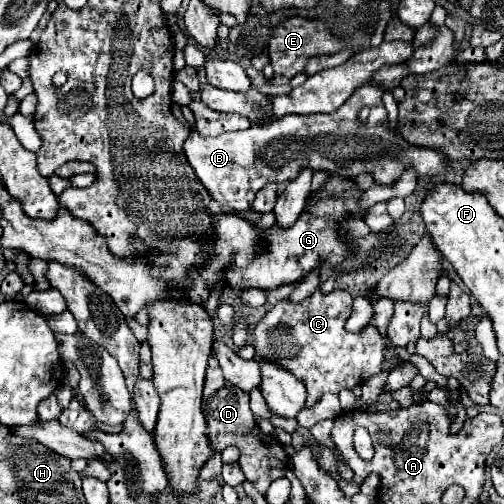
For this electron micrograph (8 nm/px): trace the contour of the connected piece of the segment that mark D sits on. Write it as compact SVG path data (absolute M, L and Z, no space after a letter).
M211 358L211 364L207 368L205 376L205 390L203 390L203 412L209 426L209 442L213 450L221 450L227 446L237 446L241 450L239 466L245 472L247 480L253 482L259 494L265 494L269 484L277 478L285 476L285 470L291 466L291 460L279 440L275 436L263 436L261 428L257 426L251 410L249 410L249 394L243 390L237 390L231 382L225 382L225 376L221 374L217 358Z

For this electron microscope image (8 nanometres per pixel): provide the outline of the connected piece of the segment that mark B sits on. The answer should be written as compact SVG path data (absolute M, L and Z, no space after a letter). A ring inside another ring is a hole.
M365 84L361 90L353 92L353 98L345 102L339 110L331 114L289 114L285 118L279 118L275 122L259 122L253 124L245 132L233 132L233 134L223 134L217 138L203 138L197 130L191 130L191 136L185 142L185 154L189 164L193 166L195 174L203 182L203 186L209 190L211 198L221 202L229 210L251 210L255 194L269 182L289 182L297 178L297 174L303 168L309 168L313 172L325 170L327 174L339 174L341 178L355 178L357 174L371 174L375 184L391 186L395 184L401 174L407 168L413 168L417 178L423 176L435 176L441 174L441 166L447 166L449 158L445 158L439 150L429 150L429 148L419 148L407 144L401 134L389 126L387 120L387 110L383 106L382 95L384 91L379 86ZM363 106L369 106L369 118L367 122L359 122L359 110Z

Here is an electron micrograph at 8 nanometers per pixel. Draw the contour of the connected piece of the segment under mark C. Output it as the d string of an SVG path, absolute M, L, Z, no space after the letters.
M317 288L301 302L281 300L253 328L251 346L255 348L255 358L273 362L295 374L307 386L307 406L313 406L325 392L337 394L343 388L351 390L383 372L385 344L377 328L367 326L359 334L345 330L351 304L353 298L345 290L323 294Z

